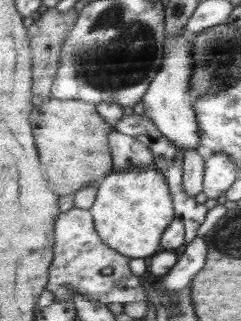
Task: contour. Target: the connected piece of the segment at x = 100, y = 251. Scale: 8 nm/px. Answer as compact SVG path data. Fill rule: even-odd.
M74 207L59 215L56 220L55 252L56 257L49 269L49 284L46 287L55 294L55 302L72 301L75 294L88 297L92 301L101 301L106 305L148 301L144 287L146 277L135 277L129 267L131 258L121 255L121 252L115 251L100 238L90 210ZM107 267L113 268L111 275L103 275L103 269Z

